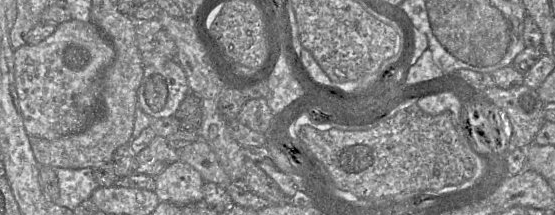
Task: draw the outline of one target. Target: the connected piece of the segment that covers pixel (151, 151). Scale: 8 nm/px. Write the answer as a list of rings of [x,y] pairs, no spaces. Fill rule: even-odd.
[[[155,138],[137,155],[137,173],[159,175],[167,166],[179,160],[179,152],[169,146],[167,138]]]

